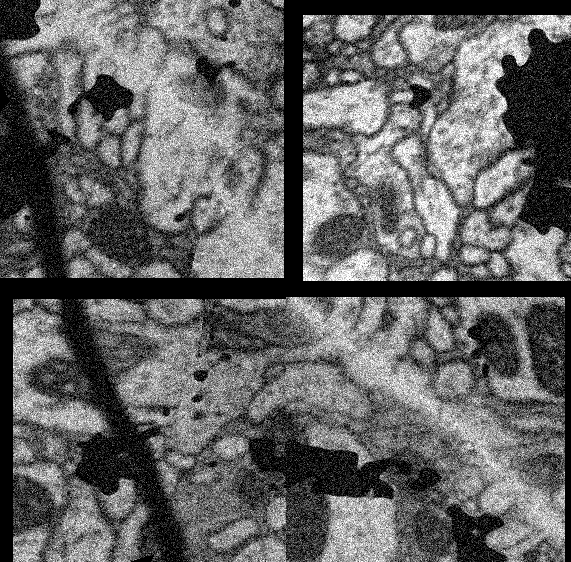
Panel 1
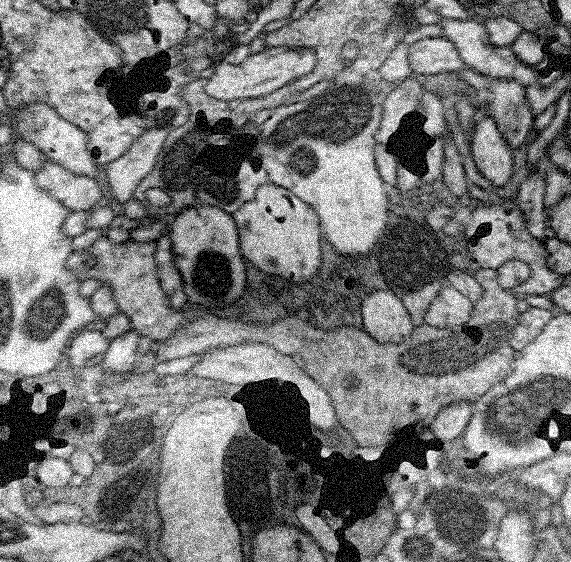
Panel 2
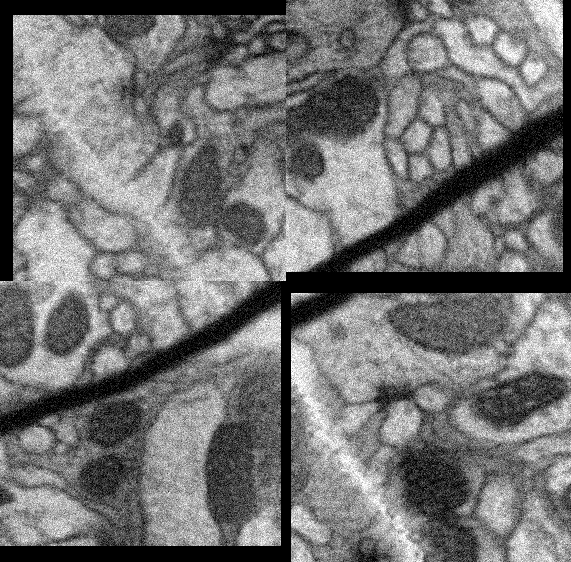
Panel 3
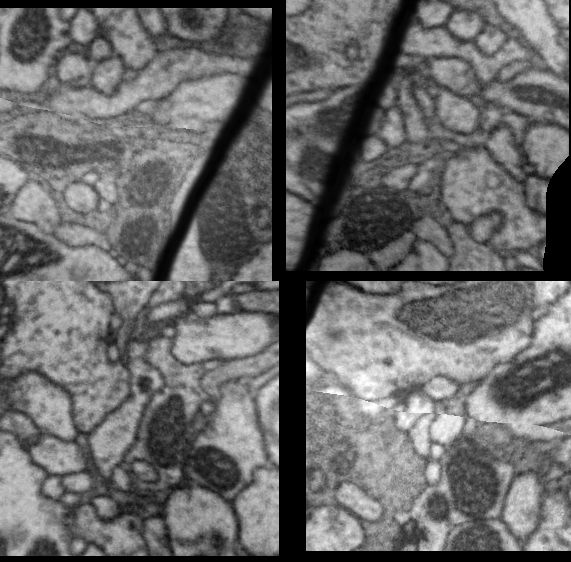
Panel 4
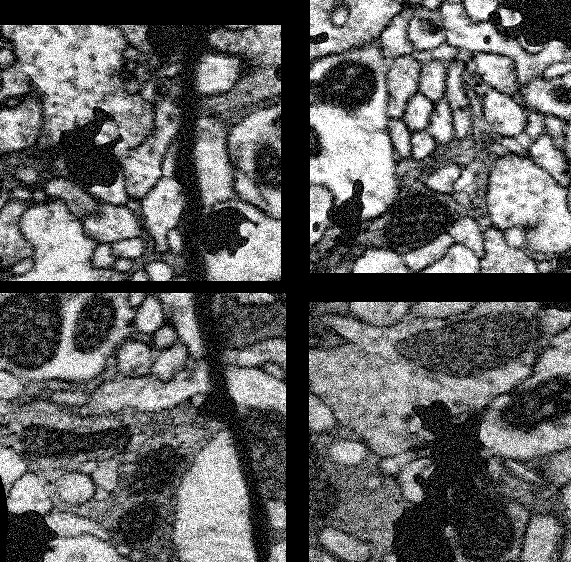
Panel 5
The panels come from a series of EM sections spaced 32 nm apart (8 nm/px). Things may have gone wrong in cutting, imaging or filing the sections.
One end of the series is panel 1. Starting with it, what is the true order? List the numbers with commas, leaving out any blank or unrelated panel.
1, 5, 4, 3, 2

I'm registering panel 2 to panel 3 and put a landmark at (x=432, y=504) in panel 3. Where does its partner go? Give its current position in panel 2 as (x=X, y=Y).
(x=458, y=536)

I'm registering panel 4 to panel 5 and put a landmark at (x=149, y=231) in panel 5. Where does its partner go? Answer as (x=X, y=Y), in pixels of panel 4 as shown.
(x=95, y=466)

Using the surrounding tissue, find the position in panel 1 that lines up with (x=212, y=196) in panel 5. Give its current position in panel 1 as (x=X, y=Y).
(x=277, y=224)

